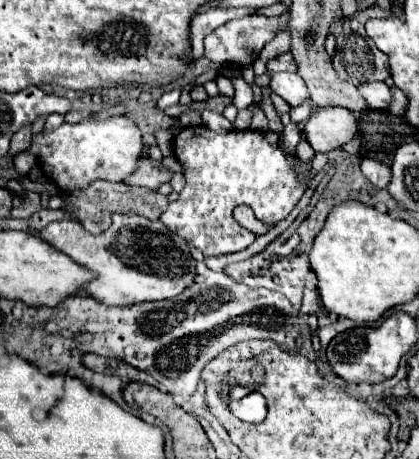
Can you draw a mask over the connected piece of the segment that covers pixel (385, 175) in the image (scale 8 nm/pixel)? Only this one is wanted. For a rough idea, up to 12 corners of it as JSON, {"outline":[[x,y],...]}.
{"outline":[[362,161],[362,173],[376,187],[388,187],[390,167]]}

